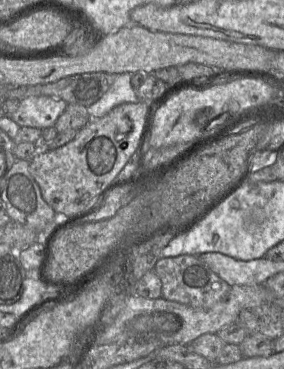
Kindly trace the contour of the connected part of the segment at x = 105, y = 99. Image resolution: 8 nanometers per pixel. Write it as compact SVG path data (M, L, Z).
M131 73L112 75L113 82L107 92L98 101L87 107L87 111L92 119L99 119L105 116L120 104L140 101L131 85Z

